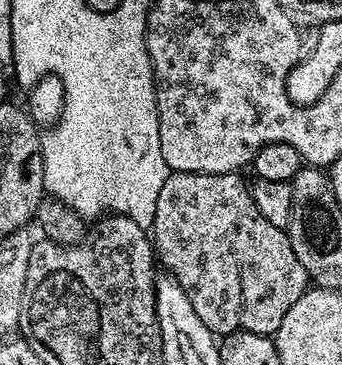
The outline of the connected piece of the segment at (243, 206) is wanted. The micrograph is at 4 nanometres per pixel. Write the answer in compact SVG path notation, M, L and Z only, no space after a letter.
M171 172L166 177L164 186L160 189L160 198L156 198L156 214L152 225L152 243L157 256L169 275L180 282L180 290L188 294L188 302L192 302L192 310L196 310L196 315L200 317L200 322L208 326L208 330L217 334L219 337L228 335L230 332L251 332L261 336L273 337L275 330L284 322L284 314L292 310L296 298L304 294L308 287L308 277L304 266L300 266L300 258L296 258L296 250L292 250L287 229L272 226L260 210L256 210L256 202L250 193L250 184L241 180L238 172L225 172L224 174L208 174L207 172Z

